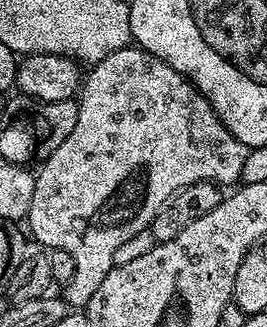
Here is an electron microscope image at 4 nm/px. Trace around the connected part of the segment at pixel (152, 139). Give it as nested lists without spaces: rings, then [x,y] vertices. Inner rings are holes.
[[[128,47],[121,51],[113,51],[113,55],[105,55],[105,59],[94,62],[90,69],[91,74],[88,77],[86,74],[81,85],[81,96],[77,101],[79,107],[77,127],[73,127],[73,131],[69,131],[69,139],[65,139],[65,143],[61,143],[61,147],[50,150],[46,154],[46,157],[48,156],[47,162],[37,169],[35,186],[33,187],[33,203],[29,203],[29,211],[25,218],[25,225],[31,228],[31,233],[37,240],[55,241],[51,242],[54,248],[77,251],[73,279],[69,279],[69,283],[61,293],[63,300],[75,311],[86,310],[94,302],[101,283],[105,283],[105,275],[109,275],[109,271],[116,266],[117,247],[121,247],[121,243],[127,242],[128,239],[133,239],[133,235],[150,229],[157,211],[161,211],[161,203],[165,203],[165,199],[169,199],[169,195],[181,191],[181,187],[189,187],[189,183],[201,183],[202,181],[212,181],[214,185],[220,187],[234,186],[242,178],[245,159],[249,152],[247,145],[238,141],[227,130],[225,123],[221,123],[221,119],[213,111],[213,107],[205,99],[205,95],[199,93],[199,88],[188,77],[182,77],[177,71],[173,71],[173,67],[169,67],[169,63],[157,59],[151,53],[146,53],[145,50],[138,47]]]

